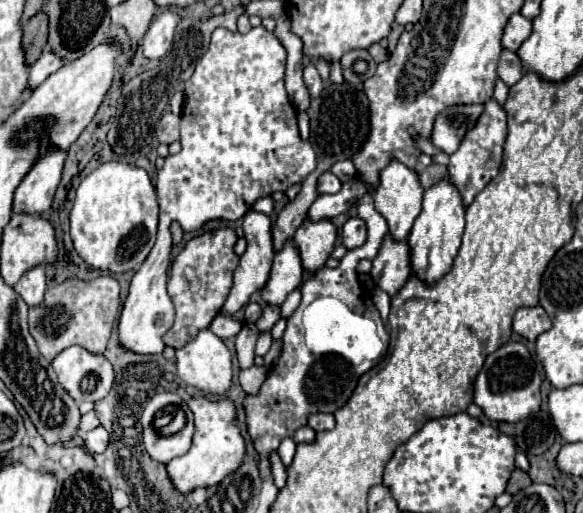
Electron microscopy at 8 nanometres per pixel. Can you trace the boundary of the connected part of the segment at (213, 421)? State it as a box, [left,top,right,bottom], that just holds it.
[168,396,246,492]

